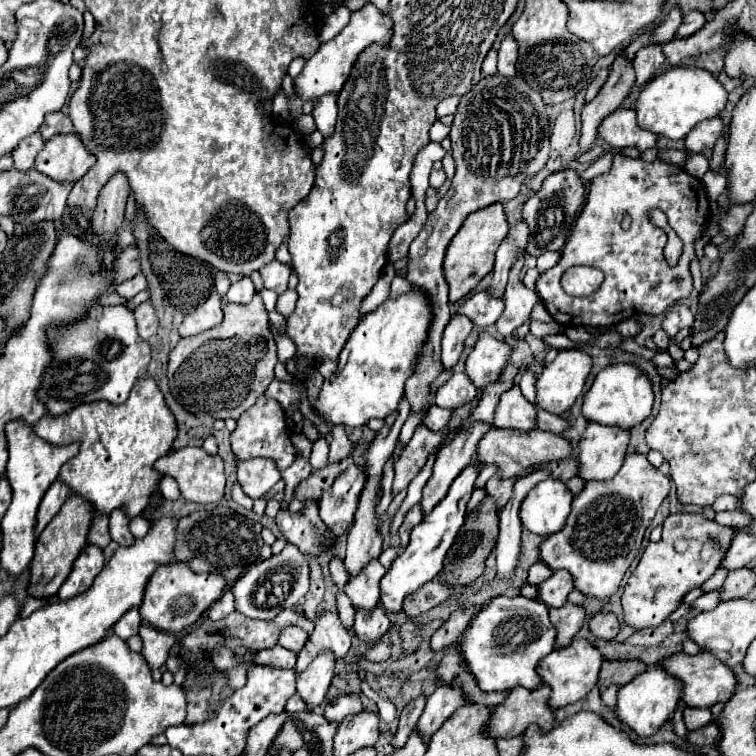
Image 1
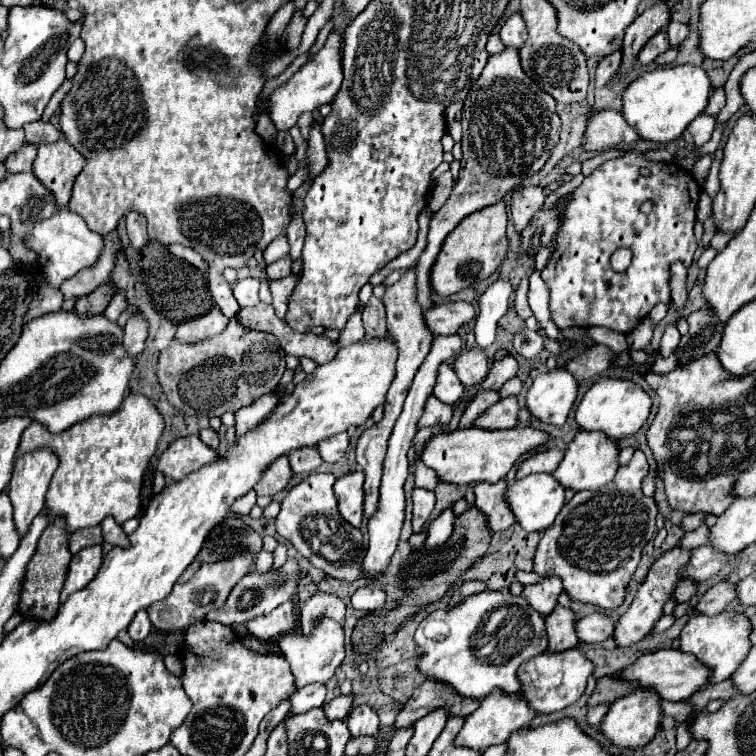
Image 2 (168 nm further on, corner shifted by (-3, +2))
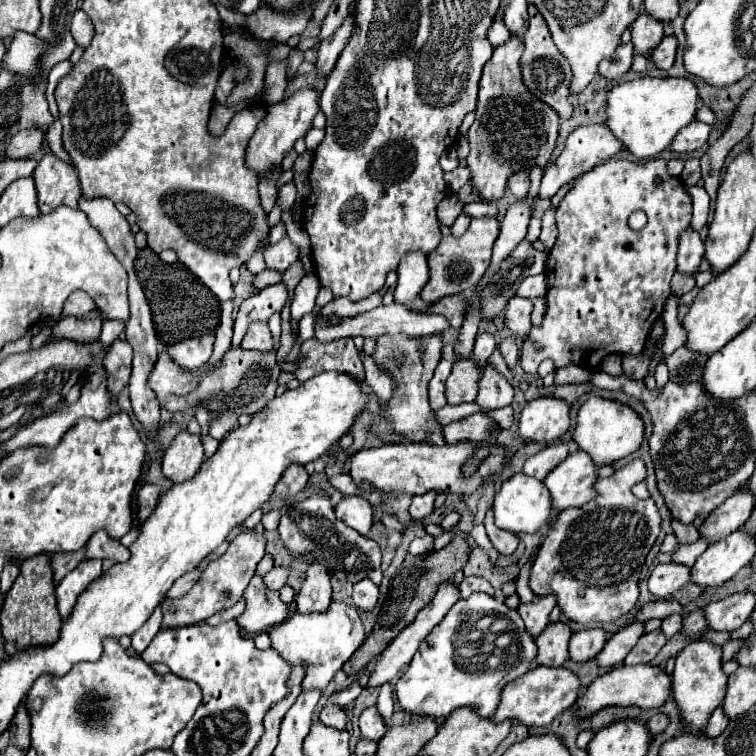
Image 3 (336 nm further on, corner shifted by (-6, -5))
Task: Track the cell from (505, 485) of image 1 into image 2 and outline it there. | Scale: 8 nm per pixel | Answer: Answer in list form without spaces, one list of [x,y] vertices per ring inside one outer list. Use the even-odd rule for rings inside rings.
[[[506,480],[496,482],[496,484],[488,484],[482,482],[474,488],[476,494],[476,508],[484,512],[486,516],[486,526],[490,528],[490,532],[502,532],[508,530],[516,520],[514,514],[510,512],[506,500],[504,500],[504,490],[506,490]]]

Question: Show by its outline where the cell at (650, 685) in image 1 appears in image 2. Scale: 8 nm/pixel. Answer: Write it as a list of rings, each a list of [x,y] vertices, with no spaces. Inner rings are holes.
[[[638,690],[630,696],[624,696],[622,700],[616,700],[610,706],[608,714],[600,722],[600,730],[610,740],[610,744],[616,748],[646,746],[660,730],[660,720],[662,720],[660,714],[662,714],[660,712],[660,696],[652,690]]]

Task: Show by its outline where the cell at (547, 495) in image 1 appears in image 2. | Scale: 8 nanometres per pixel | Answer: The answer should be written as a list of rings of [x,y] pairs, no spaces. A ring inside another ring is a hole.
[[[530,474],[508,484],[506,502],[524,530],[546,530],[564,506],[564,488],[552,474]]]

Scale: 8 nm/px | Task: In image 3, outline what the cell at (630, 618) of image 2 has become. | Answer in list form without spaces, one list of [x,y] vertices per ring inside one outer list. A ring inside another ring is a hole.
[[[629,623],[623,631],[617,631],[597,655],[597,663],[603,667],[621,665],[627,653],[637,645],[641,635],[645,633],[645,623]]]

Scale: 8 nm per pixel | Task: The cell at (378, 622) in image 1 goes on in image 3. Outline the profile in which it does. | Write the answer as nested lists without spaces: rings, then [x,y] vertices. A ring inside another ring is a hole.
[[[361,579],[359,583],[353,585],[353,605],[363,611],[363,613],[369,613],[373,611],[373,607],[377,605],[377,599],[379,599],[379,587],[373,585],[369,579]]]

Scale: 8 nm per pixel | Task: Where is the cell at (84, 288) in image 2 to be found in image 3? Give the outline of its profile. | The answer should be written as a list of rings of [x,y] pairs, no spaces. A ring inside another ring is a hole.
[[[79,289],[69,295],[69,299],[65,301],[63,305],[63,315],[75,315],[75,317],[81,317],[85,313],[89,313],[91,309],[95,309],[95,303],[93,303],[93,297],[87,295],[87,293],[81,293]]]

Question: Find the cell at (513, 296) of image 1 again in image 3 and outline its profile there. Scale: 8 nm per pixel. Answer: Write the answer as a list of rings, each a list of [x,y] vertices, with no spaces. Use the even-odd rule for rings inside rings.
[[[521,171],[521,173],[515,173],[513,177],[509,177],[509,189],[519,201],[525,199],[525,195],[529,193],[529,173]]]

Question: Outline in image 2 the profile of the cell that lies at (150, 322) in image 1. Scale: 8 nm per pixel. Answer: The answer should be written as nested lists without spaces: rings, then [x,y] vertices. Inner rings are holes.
[[[132,316],[126,326],[124,326],[124,350],[128,356],[138,356],[146,348],[146,338],[148,338],[148,324],[142,316]]]

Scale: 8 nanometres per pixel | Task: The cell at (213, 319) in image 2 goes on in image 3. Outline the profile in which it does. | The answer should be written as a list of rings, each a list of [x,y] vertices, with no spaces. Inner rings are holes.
[[[203,335],[179,341],[167,349],[167,353],[185,369],[193,371],[201,365],[205,365],[213,353],[213,341],[215,335]]]

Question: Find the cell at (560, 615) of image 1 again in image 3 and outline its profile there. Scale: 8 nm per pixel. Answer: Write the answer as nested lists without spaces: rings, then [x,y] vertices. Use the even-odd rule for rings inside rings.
[[[549,623],[545,631],[537,637],[537,663],[547,667],[559,667],[569,659],[569,639],[573,631],[567,623]]]

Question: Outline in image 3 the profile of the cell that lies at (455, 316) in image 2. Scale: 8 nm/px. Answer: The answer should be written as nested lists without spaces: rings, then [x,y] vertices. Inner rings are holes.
[[[391,303],[391,305],[379,305],[371,311],[365,311],[353,319],[343,319],[337,327],[325,327],[327,317],[317,317],[315,319],[315,337],[319,341],[333,341],[333,339],[341,339],[341,337],[355,337],[355,335],[363,335],[363,337],[381,337],[381,335],[411,335],[411,337],[431,337],[431,335],[443,335],[451,325],[447,321],[447,317],[443,315],[433,315],[433,313],[419,313],[419,311],[411,311],[403,305]]]

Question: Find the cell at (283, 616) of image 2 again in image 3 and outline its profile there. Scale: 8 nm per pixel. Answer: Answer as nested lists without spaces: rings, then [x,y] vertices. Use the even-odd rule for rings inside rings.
[[[255,575],[249,581],[245,589],[245,599],[247,599],[247,609],[241,615],[241,619],[237,619],[237,623],[247,633],[267,631],[269,627],[275,627],[287,619],[289,609],[279,599],[279,591],[267,589],[261,575]]]

